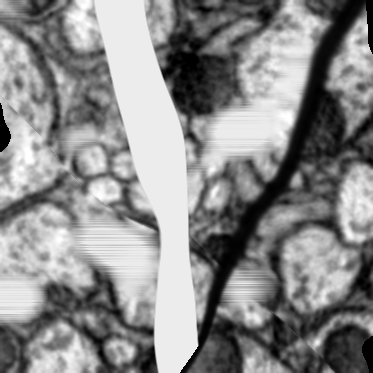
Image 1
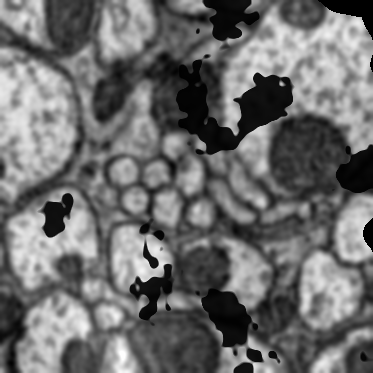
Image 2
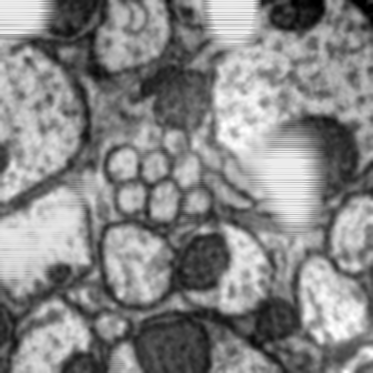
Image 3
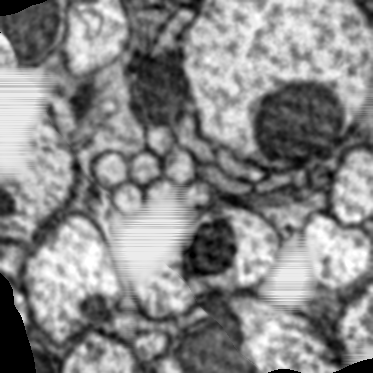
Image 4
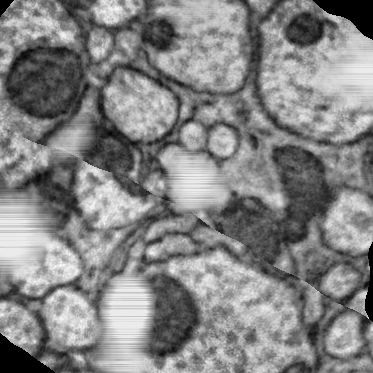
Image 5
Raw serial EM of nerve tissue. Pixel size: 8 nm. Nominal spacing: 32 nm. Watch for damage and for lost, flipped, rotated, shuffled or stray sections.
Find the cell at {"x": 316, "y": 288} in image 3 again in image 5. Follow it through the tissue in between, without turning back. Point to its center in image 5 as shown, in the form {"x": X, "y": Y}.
{"x": 40, "y": 262}

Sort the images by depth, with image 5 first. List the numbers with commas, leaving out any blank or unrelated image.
5, 2, 4, 1, 3

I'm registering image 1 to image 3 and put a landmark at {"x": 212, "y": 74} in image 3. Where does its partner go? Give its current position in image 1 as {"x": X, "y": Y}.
{"x": 234, "y": 59}

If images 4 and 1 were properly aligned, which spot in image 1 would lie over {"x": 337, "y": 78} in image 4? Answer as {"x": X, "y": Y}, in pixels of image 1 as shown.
{"x": 343, "y": 89}

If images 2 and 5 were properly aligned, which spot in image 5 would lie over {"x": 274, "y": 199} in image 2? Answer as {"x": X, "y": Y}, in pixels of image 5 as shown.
{"x": 144, "y": 263}

